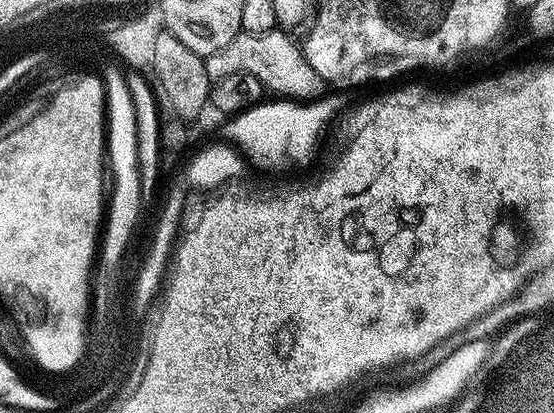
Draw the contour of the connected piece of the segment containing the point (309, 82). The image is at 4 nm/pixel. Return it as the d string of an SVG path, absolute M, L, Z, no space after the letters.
M275 29L260 35L242 31L236 37L232 37L232 41L228 41L228 45L224 45L224 49L216 49L216 53L205 56L208 77L212 81L219 81L226 77L232 77L232 73L252 73L252 77L259 79L269 92L270 90L275 91L275 96L295 101L315 101L323 98L328 91L326 90L325 74L312 69L307 52L305 50L302 52L286 35L289 34L282 29Z

